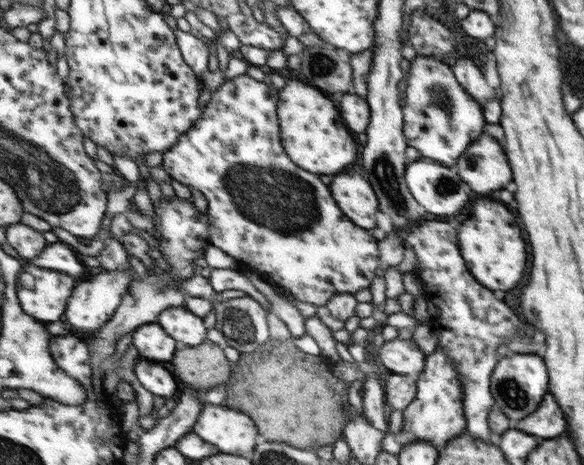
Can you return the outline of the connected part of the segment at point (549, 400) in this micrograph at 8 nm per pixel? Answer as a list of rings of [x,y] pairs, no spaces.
[[[545,395],[541,405],[531,417],[514,422],[515,428],[533,433],[535,437],[551,439],[557,437],[565,429],[565,419],[553,397]]]

